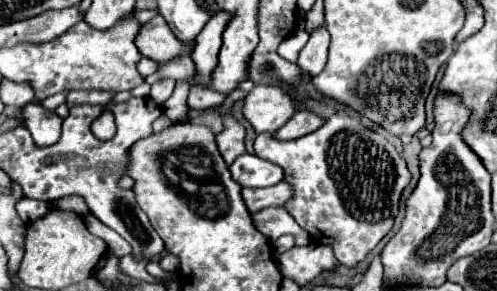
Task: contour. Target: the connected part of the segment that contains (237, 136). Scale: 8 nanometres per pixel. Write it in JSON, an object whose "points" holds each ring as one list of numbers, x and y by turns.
{"points":[[236,89,231,92,231,95,228,96,220,106,212,108,214,112,220,114,222,124,224,124,224,128,222,128,222,132,220,132,220,140,218,140,216,144,218,144,220,154,222,154,222,158,226,160,228,166,230,166,230,162,234,162,238,156,246,154,246,146,244,146,246,128,244,128,244,126,232,116,232,112,230,112,232,104,237,100,244,99,246,95,246,92]]}

